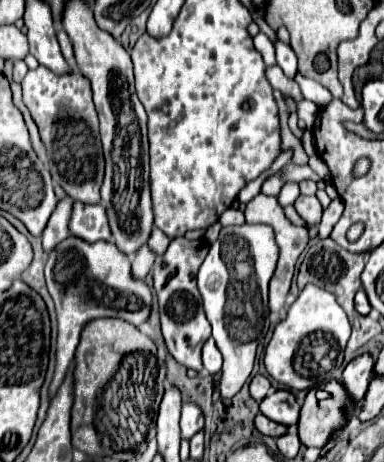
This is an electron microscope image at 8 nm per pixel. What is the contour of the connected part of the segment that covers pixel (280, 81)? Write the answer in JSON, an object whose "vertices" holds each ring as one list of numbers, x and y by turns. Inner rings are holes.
{"vertices":[[267,66,265,74,267,74,267,80,271,82,273,88,291,94,297,102,303,98,303,96,301,96,301,90,299,90,299,86,297,86,297,82,295,82,295,80,289,80,289,78,283,74,283,70,279,70,279,66]]}

